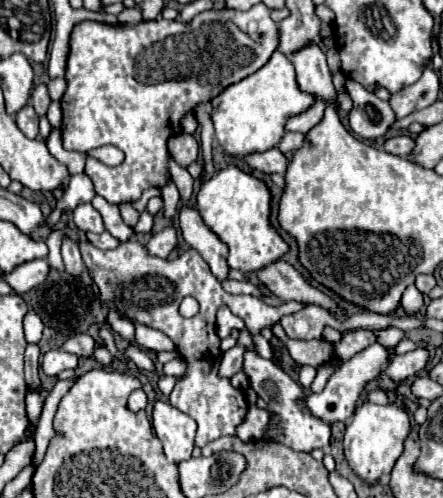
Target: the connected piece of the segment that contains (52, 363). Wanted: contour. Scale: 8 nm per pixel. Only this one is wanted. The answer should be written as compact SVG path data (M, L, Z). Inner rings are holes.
M50 350L42 356L42 370L48 376L58 376L62 370L76 366L78 366L78 358L64 350Z

